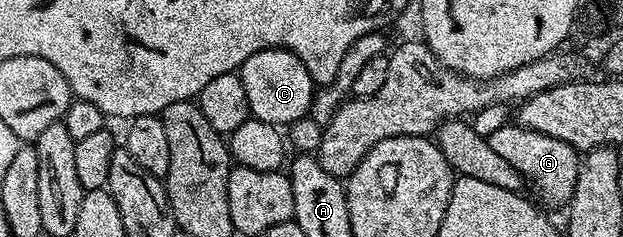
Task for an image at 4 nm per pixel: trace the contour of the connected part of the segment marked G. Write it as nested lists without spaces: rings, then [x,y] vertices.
[[[515,123],[498,127],[498,131],[494,131],[494,135],[487,138],[490,147],[494,147],[494,152],[502,155],[502,159],[506,159],[506,163],[510,163],[514,171],[522,174],[530,189],[532,185],[533,191],[541,197],[539,200],[545,206],[567,206],[569,199],[574,195],[574,183],[578,183],[578,171],[582,160],[581,154],[574,147],[570,147],[570,143],[562,143],[562,139],[542,135]]]

